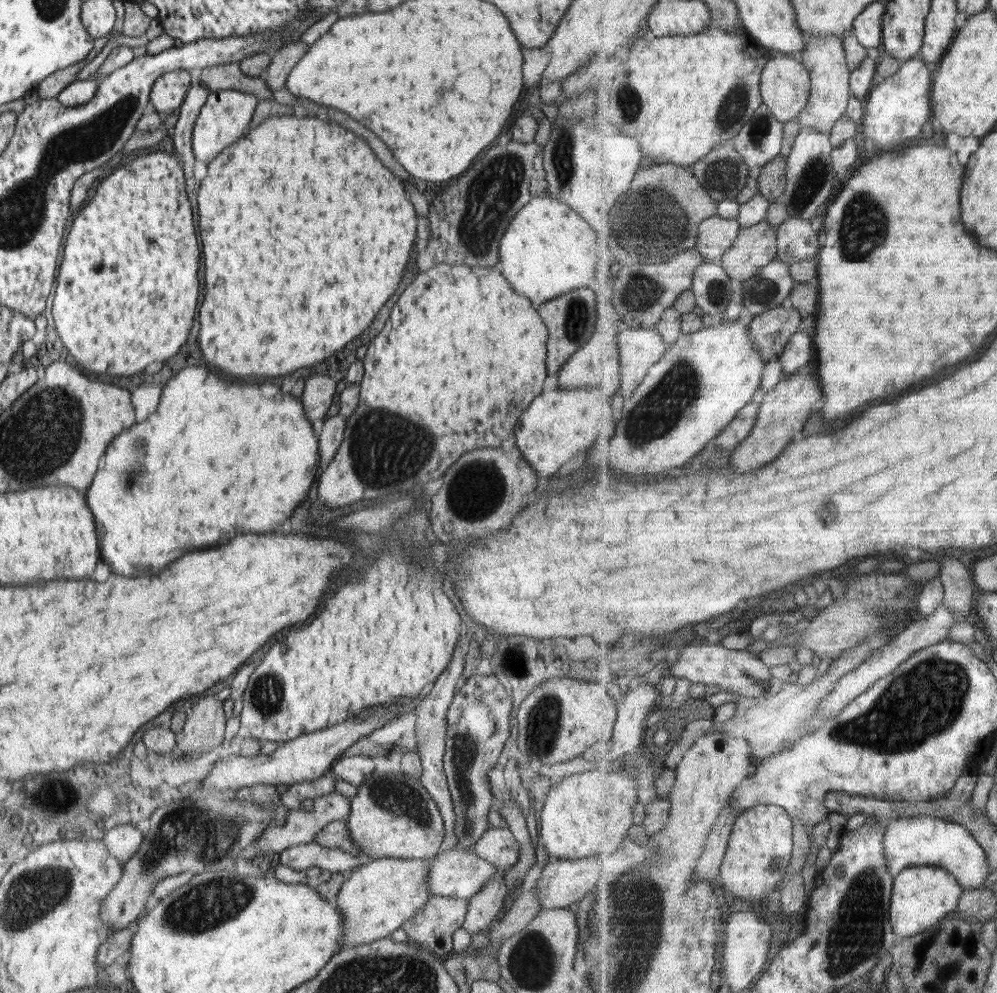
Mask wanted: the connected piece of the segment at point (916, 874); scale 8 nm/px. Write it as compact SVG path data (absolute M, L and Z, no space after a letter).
M912 866L903 870L895 877L893 923L896 932L904 937L913 937L940 924L948 915L959 910L965 892L960 879L944 866Z

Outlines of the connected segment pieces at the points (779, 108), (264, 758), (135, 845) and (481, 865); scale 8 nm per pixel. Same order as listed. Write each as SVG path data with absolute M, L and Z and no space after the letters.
M777 54L768 64L763 75L763 96L780 120L788 123L799 118L811 104L813 96L813 73L808 66L787 54Z
M422 693L416 700L402 703L401 705L378 705L360 711L355 717L346 719L340 724L298 736L298 738L279 744L279 747L270 755L256 755L255 758L236 757L230 748L231 740L236 736L241 726L241 718L231 716L226 721L224 738L220 746L218 759L212 770L203 781L200 789L200 796L213 795L216 790L241 789L243 787L253 787L255 784L287 784L302 783L320 778L336 762L346 748L353 745L363 736L368 736L376 728L382 728L385 724L398 719L402 713L416 708L426 693Z
M131 824L118 825L109 829L101 839L111 855L124 861L138 852L144 838L144 832Z
M459 849L448 850L448 852L440 854L438 858L435 856L434 859L429 861L429 891L434 895L466 899L468 901L475 894L478 894L499 871L500 868L479 857L476 852L470 850L460 852Z

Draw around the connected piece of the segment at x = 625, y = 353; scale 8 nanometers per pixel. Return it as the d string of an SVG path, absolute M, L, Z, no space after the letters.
M624 324L619 332L621 350L622 374L621 380L624 390L621 391L628 398L640 388L646 380L652 367L658 364L671 350L670 344L658 328L632 328Z

